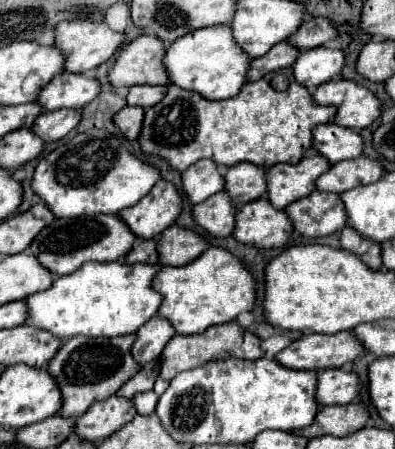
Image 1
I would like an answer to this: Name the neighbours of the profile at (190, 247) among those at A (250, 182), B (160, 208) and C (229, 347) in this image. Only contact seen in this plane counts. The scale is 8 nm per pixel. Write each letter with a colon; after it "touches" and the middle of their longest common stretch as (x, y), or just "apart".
A: apart
B: touches (165, 229)
C: apart

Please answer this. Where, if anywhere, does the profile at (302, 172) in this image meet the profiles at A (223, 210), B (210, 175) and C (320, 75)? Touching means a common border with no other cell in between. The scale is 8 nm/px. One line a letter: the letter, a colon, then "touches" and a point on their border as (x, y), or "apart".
A: apart
B: apart
C: apart

